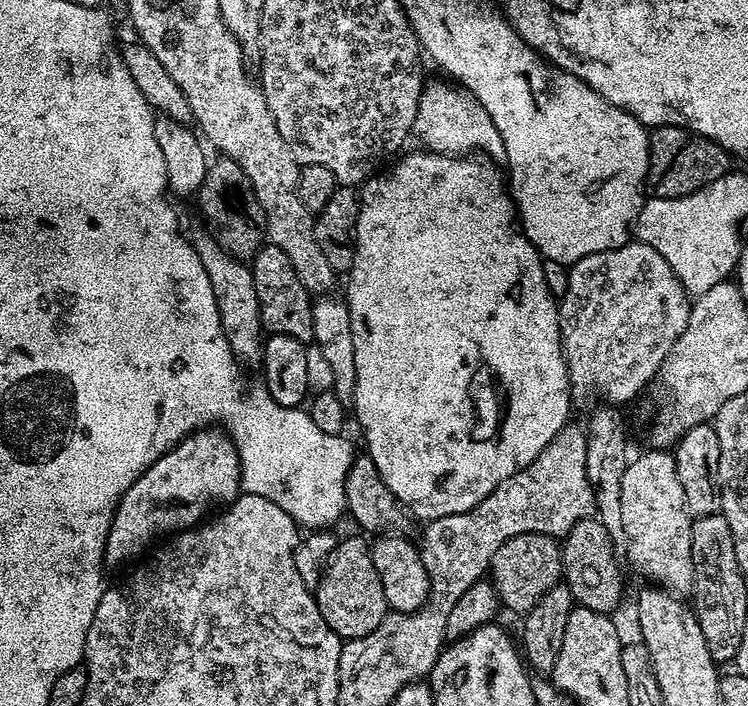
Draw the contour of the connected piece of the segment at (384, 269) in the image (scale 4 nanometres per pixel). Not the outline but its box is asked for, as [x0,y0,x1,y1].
[346,150,573,522]

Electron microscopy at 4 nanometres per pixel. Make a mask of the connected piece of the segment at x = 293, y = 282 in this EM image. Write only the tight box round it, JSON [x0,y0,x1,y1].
[250,242,314,341]

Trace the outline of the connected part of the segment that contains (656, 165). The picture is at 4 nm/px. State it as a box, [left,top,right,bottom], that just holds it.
[646,124,730,200]

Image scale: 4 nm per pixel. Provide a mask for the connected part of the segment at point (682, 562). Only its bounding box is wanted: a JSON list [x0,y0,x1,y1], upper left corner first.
[622,450,696,594]

